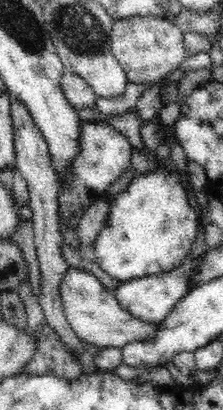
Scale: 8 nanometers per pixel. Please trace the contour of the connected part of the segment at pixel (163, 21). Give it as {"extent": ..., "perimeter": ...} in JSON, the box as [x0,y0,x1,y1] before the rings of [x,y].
{"extent":[110,16,186,85],"perimeter":[[[134,16],[113,22],[110,46],[129,82],[143,85],[164,83],[166,76],[186,58],[184,34],[175,22],[168,21],[165,16]]]}

